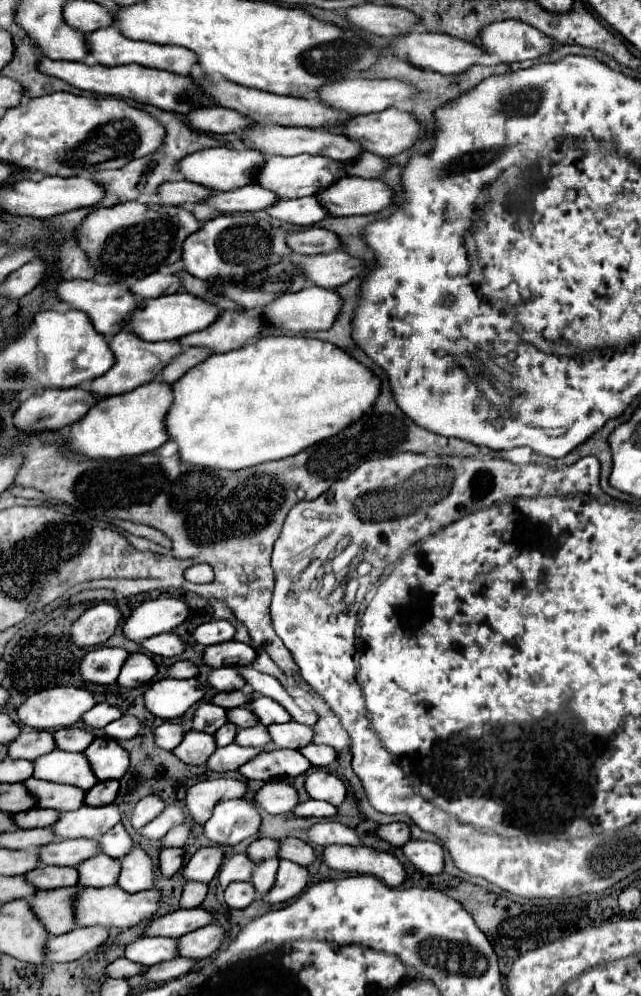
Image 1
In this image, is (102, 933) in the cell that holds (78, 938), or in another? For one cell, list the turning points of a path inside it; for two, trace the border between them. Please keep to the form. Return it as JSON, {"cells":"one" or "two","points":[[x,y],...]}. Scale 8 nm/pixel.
{"cells":"one","points":[[90,941]]}

